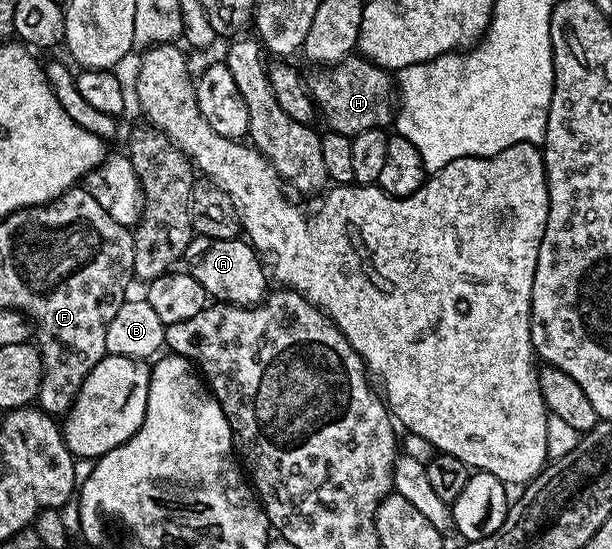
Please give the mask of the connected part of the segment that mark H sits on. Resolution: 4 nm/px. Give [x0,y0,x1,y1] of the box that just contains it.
[309,54,393,137]

